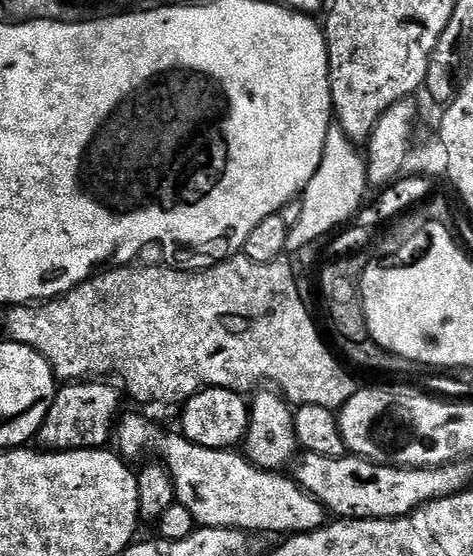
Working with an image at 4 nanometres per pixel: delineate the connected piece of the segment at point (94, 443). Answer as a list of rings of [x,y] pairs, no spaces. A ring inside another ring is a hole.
[[[83,380],[63,385],[54,395],[48,416],[44,416],[44,424],[36,435],[37,445],[46,452],[103,449],[115,433],[116,419],[120,414],[118,405],[123,398],[117,385],[109,386],[106,382],[109,381]]]

